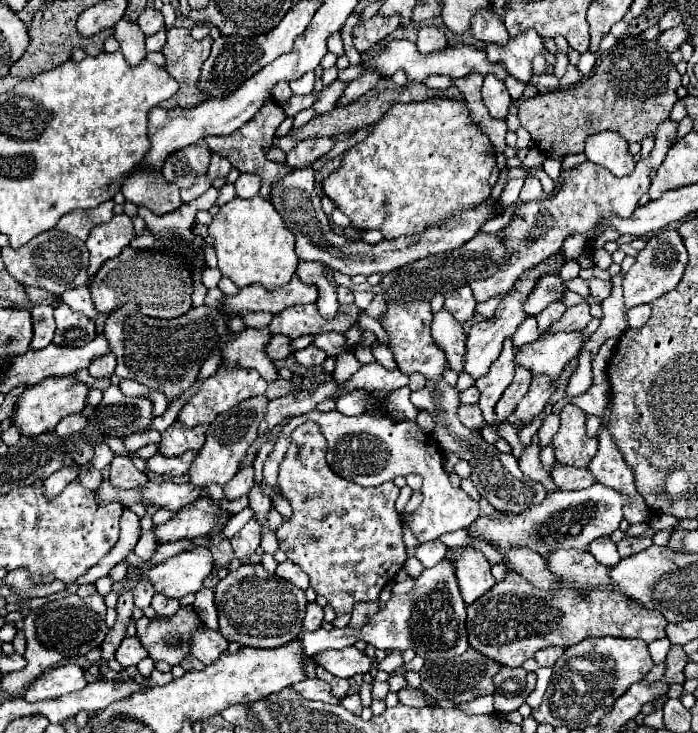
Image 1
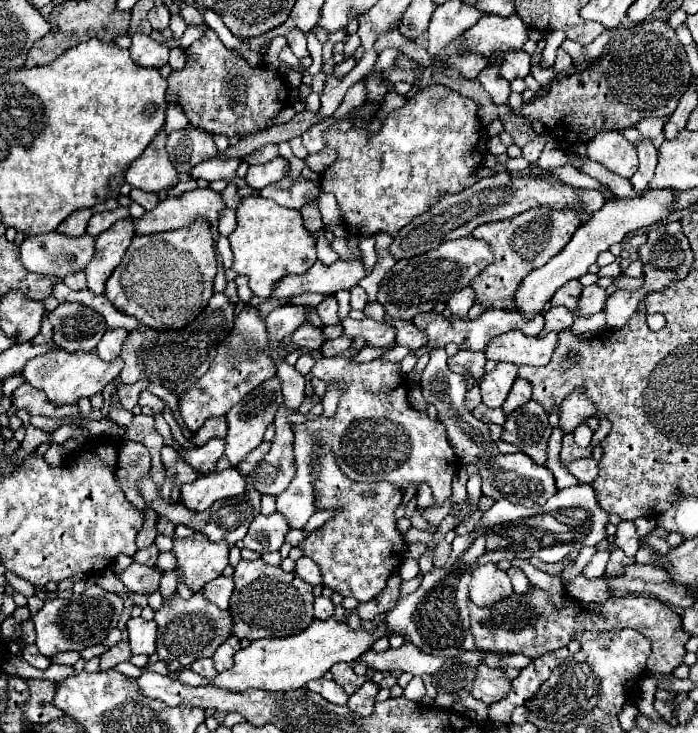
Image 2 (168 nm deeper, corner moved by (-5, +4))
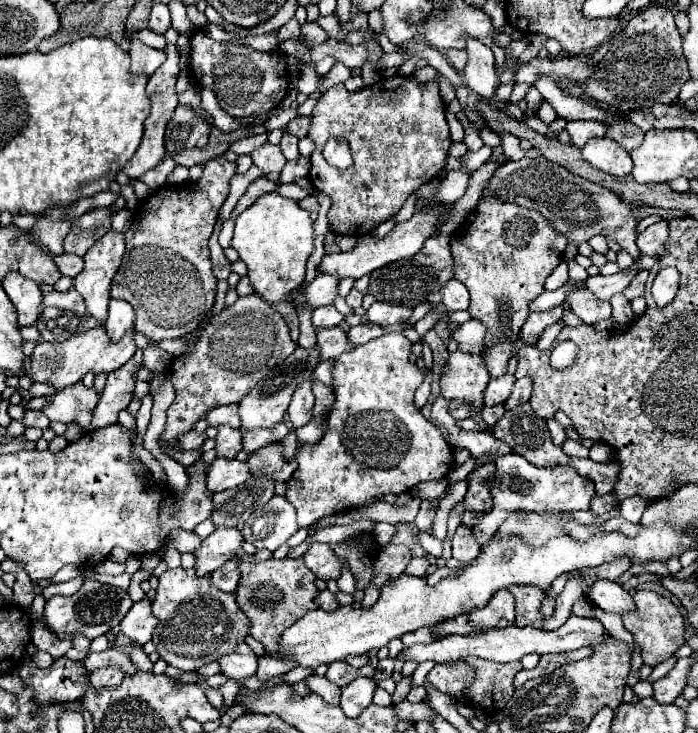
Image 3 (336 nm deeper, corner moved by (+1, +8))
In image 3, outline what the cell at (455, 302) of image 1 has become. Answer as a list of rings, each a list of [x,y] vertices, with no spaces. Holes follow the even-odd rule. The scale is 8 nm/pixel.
[[[449,280],[449,284],[445,284],[441,294],[443,294],[443,306],[445,306],[447,312],[467,310],[467,306],[469,306],[469,292],[459,280]]]

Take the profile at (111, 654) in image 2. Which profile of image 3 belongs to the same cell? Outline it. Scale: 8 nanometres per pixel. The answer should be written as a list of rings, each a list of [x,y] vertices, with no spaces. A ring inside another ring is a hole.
[[[103,666],[103,668],[97,668],[97,670],[91,672],[89,682],[91,682],[95,688],[107,688],[107,686],[117,686],[117,684],[121,684],[123,676],[125,676],[125,674],[123,674],[121,668]]]

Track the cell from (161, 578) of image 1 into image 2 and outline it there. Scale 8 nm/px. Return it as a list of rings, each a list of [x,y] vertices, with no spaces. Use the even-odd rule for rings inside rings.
[[[193,532],[189,538],[175,538],[173,552],[177,556],[177,568],[183,572],[185,584],[199,592],[203,584],[223,574],[229,564],[229,544],[225,540],[211,542],[203,532]]]

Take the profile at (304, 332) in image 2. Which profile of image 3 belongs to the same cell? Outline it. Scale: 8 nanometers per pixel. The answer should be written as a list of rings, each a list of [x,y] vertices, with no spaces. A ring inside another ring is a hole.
[[[317,328],[317,348],[319,360],[329,360],[341,356],[341,352],[349,352],[353,346],[345,342],[345,332],[341,328]]]

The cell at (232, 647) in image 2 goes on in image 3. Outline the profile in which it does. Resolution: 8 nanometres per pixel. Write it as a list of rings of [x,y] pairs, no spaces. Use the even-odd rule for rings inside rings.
[[[239,642],[235,652],[221,656],[217,662],[221,666],[221,672],[235,680],[253,676],[257,672],[257,656],[251,652],[251,648],[245,642]]]

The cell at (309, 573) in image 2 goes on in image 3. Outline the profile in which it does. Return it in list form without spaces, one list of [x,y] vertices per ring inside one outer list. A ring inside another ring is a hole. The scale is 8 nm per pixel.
[[[313,544],[305,552],[303,562],[321,580],[329,580],[329,578],[337,580],[341,574],[341,562],[337,560],[335,552],[327,544]]]

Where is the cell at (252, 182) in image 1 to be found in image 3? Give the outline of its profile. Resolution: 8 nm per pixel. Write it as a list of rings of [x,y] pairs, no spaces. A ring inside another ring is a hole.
[[[263,144],[259,146],[253,154],[253,166],[257,166],[259,170],[263,170],[265,174],[271,174],[271,172],[281,172],[283,166],[287,164],[283,152],[279,146],[273,146],[273,144]]]

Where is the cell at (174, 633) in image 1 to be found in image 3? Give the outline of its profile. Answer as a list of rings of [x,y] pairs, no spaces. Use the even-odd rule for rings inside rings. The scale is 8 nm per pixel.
[[[193,568],[167,570],[159,578],[153,616],[159,618],[153,632],[159,658],[181,672],[195,672],[199,666],[221,658],[225,652],[233,652],[237,642],[245,640],[249,634],[249,620],[237,608],[235,594],[217,592],[217,588],[211,588],[209,576],[199,578]]]

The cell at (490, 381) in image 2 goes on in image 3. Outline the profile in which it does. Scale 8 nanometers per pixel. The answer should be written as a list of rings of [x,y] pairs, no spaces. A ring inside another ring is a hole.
[[[511,358],[509,360],[509,366],[507,366],[507,372],[501,376],[501,378],[491,378],[485,392],[483,392],[483,402],[485,406],[495,406],[495,404],[503,404],[513,388],[513,382],[515,382],[515,366],[517,366],[517,358]]]

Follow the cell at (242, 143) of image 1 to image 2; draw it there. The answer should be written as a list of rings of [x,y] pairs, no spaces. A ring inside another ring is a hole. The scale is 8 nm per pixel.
[[[211,28],[203,34],[201,40],[197,40],[189,48],[185,48],[185,56],[187,56],[185,68],[181,72],[171,72],[171,76],[167,80],[167,84],[169,84],[167,94],[179,96],[181,108],[193,126],[199,126],[211,134],[247,136],[247,134],[263,130],[267,126],[267,122],[287,104],[289,84],[273,68],[267,68],[265,64],[249,66],[237,52],[225,48],[223,42],[217,38],[217,34]]]

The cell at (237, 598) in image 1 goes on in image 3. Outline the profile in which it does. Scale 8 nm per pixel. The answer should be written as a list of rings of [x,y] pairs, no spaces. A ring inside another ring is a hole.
[[[301,558],[291,560],[265,560],[265,562],[247,562],[239,560],[237,570],[241,572],[235,596],[237,606],[243,610],[243,614],[251,620],[249,634],[259,640],[265,650],[277,652],[277,636],[293,626],[301,616],[305,616],[309,610],[317,608],[313,602],[313,596],[317,594],[315,588],[315,576],[305,568],[305,562]]]

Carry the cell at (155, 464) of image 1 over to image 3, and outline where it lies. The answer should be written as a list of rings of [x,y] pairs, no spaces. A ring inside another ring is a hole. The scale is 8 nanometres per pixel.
[[[219,426],[217,438],[215,438],[215,450],[217,458],[235,458],[237,452],[241,452],[241,432],[233,430],[229,426]]]

